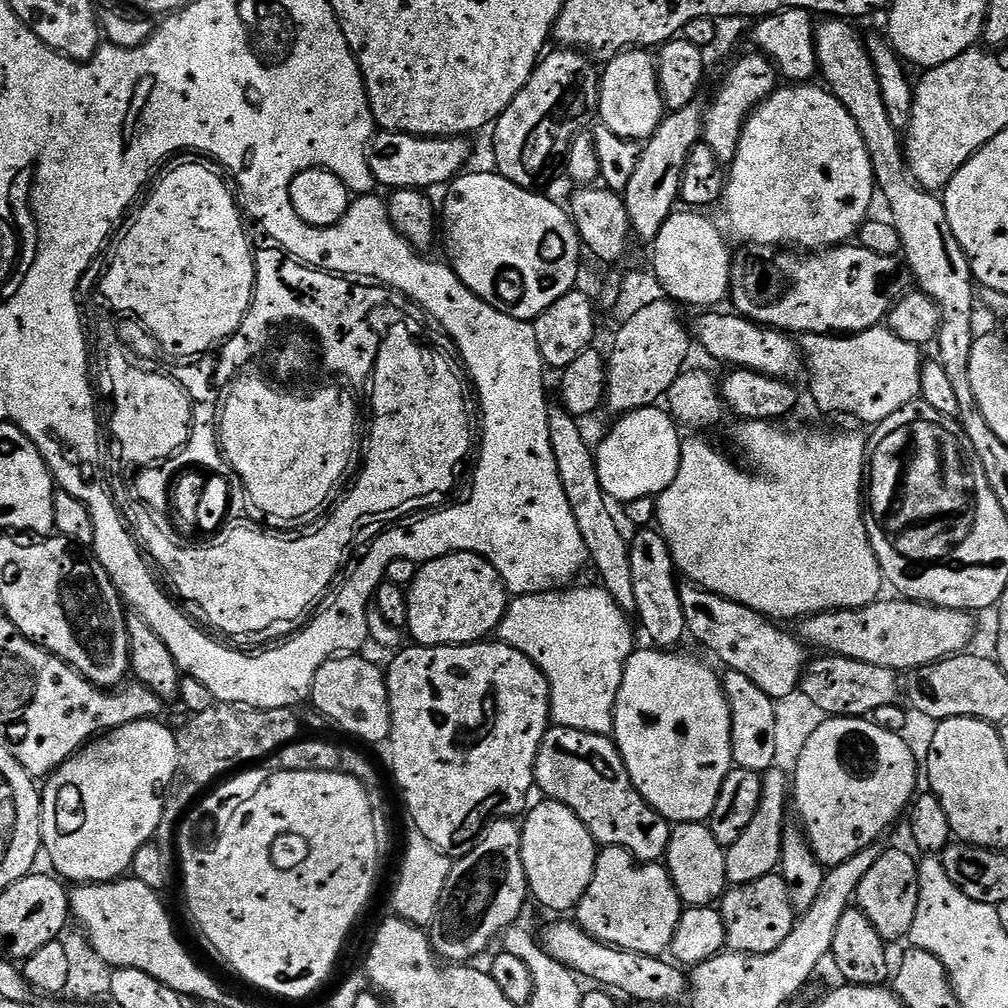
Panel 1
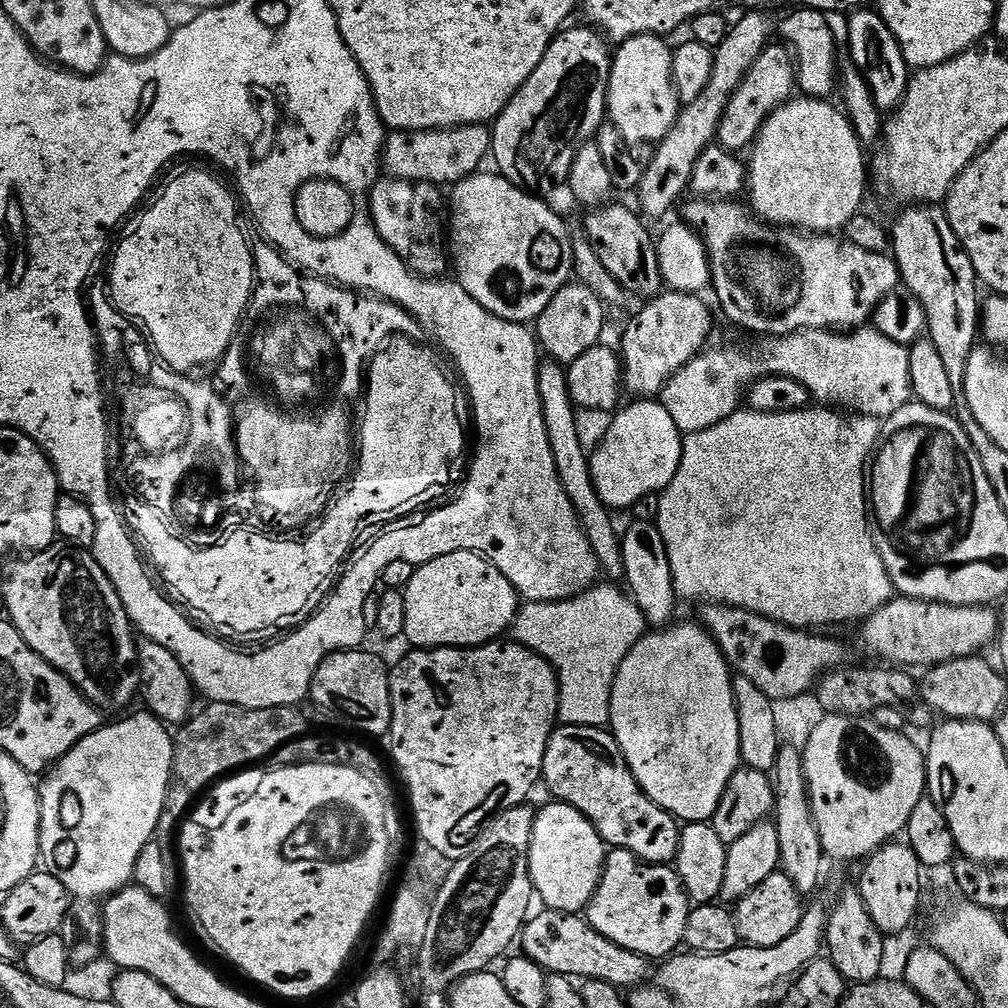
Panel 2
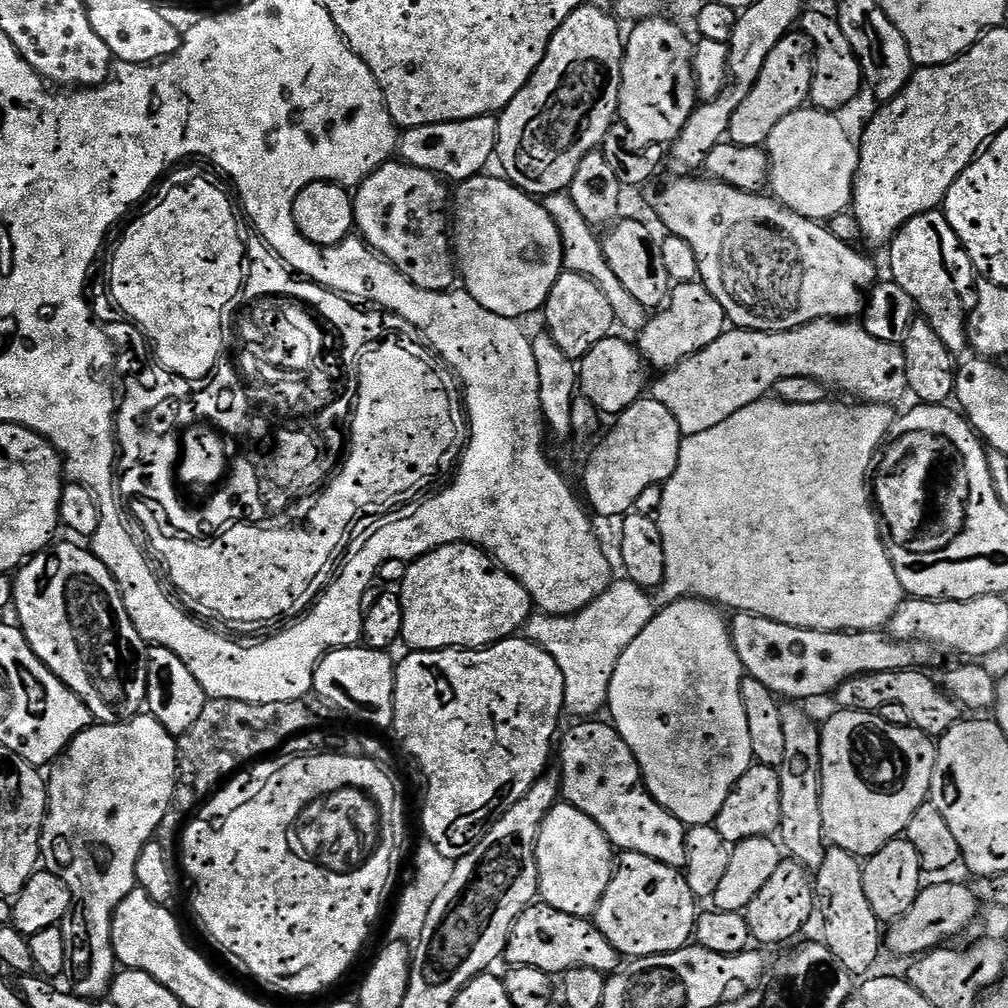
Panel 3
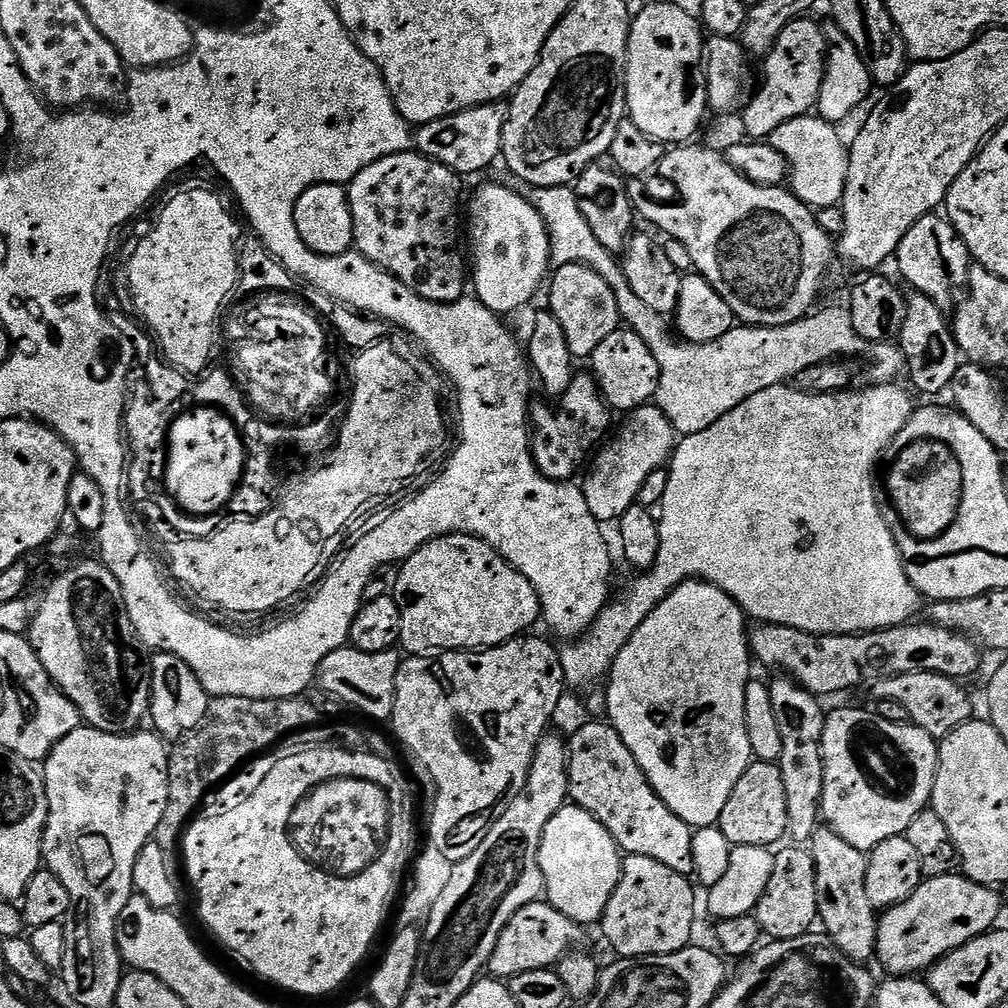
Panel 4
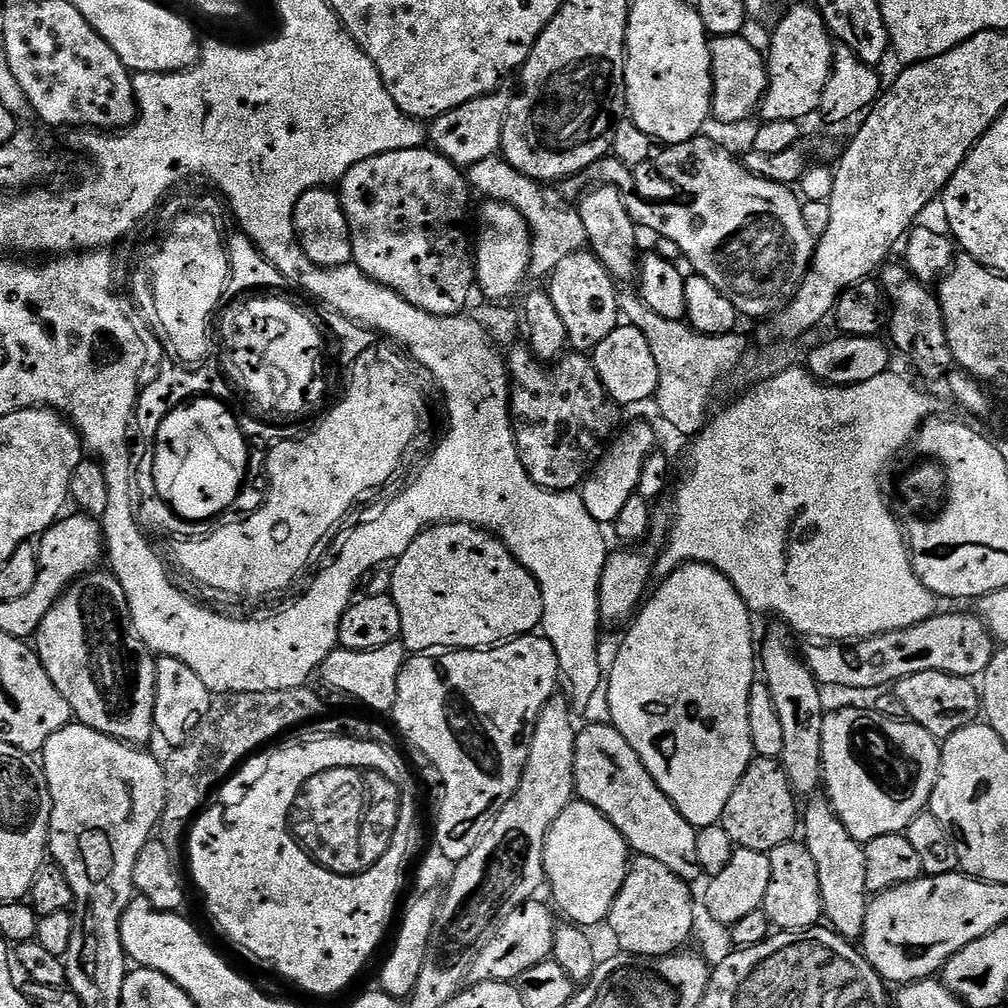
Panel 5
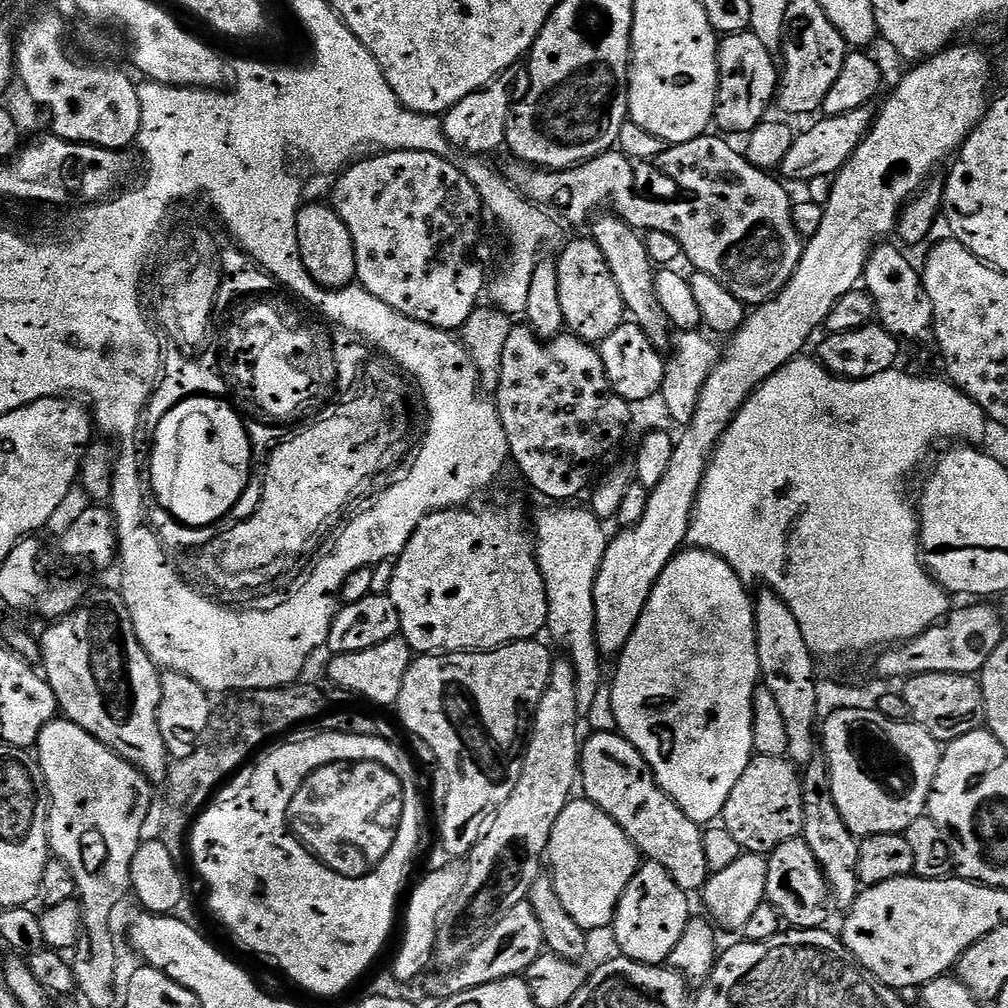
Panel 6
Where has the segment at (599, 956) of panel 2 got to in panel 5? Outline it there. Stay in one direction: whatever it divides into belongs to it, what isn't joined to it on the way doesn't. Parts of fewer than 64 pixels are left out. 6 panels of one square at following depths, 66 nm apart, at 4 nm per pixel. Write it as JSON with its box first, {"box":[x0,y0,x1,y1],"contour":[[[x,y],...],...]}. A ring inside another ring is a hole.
{"box":[467,898,558,984],"contour":[[[533,898],[507,916],[489,936],[486,946],[482,946],[478,958],[474,958],[468,971],[467,983],[484,984],[487,980],[514,982],[522,970],[530,970],[530,966],[538,966],[549,959],[558,927],[558,920],[552,917],[553,909],[549,908],[540,898]]]}

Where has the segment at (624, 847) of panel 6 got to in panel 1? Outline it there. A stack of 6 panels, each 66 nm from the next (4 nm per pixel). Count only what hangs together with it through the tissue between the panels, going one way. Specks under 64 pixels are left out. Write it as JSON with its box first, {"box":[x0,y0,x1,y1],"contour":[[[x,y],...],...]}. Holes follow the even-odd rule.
{"box":[520,800,598,914],"contour":[[[557,800],[541,801],[532,813],[529,811],[523,817],[520,833],[528,890],[542,907],[556,912],[552,914],[568,914],[580,903],[582,894],[586,894],[590,886],[590,878],[594,878],[598,845],[574,810]]]}

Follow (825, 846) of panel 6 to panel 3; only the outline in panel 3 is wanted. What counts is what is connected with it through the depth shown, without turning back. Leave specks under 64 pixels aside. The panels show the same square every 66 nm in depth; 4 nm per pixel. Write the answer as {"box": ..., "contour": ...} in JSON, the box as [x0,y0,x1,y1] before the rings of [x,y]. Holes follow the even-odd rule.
{"box":[814,847,882,975],"contour":[[[829,847],[822,866],[814,874],[814,908],[824,927],[823,943],[849,975],[867,975],[882,952],[882,922],[870,910],[866,889],[862,887],[864,869],[861,861],[841,848]]]}

